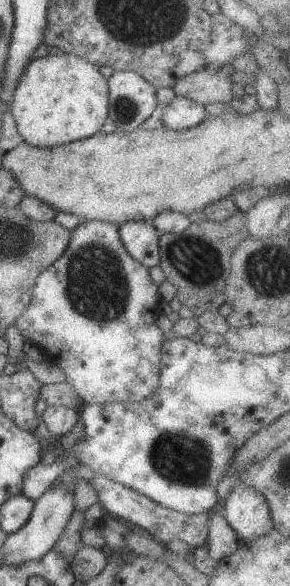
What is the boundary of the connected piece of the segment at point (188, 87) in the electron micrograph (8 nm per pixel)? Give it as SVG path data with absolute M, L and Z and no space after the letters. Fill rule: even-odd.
M204 70L182 76L172 89L177 96L190 98L203 106L208 103L229 104L235 98L232 83L225 73Z

